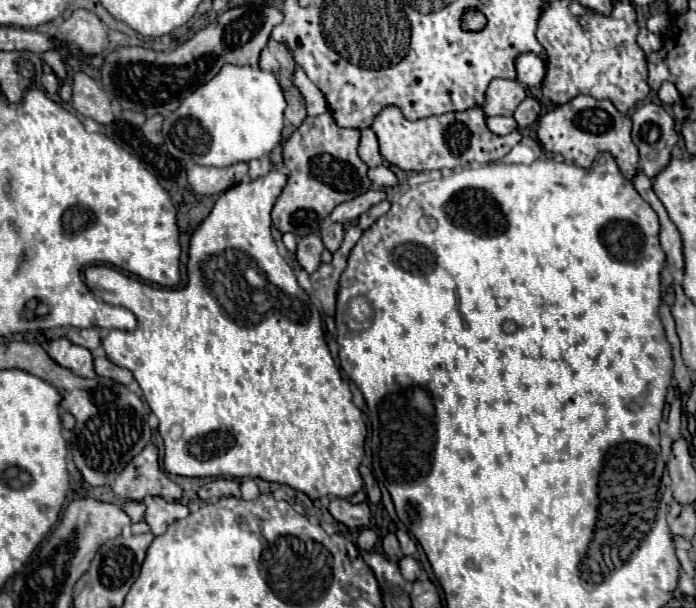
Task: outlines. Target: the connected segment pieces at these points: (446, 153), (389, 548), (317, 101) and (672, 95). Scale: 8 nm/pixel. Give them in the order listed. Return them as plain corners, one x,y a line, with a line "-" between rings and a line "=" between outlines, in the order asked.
388,106
384,108
374,124
372,130
378,136
380,154
404,172
424,172
424,170
442,170
442,168
456,168
464,164
488,164
488,162
502,162
504,156
516,146
522,136
520,132
510,132
506,136
496,136
486,126
486,116
482,108
470,108
462,112
448,112
440,116
428,116
416,122
404,120
398,108
=
394,534
384,536
384,540
382,540
382,550
384,550
384,554
390,558
390,562
394,562
394,564
402,558
402,550
400,550
398,538
396,538
=
296,68
294,72
294,84
298,86
298,90
302,92
302,96
306,98
306,108
308,108
308,116
318,116
324,114
328,110
326,106
326,98
322,94
322,90
318,90
318,86
314,86
308,76
304,74
302,68
=
664,82
658,90
658,98
664,102
664,104
674,104
680,100
680,94
676,90
676,86
672,82

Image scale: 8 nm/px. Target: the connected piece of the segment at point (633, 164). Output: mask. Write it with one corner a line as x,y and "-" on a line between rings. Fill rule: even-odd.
578,96
556,106
538,120
538,140
548,152
562,154
566,162
576,162
582,168
588,168
596,154
610,152
626,178
632,178
638,168
638,148
630,138
630,130
630,118
620,114
610,100
596,100
590,96

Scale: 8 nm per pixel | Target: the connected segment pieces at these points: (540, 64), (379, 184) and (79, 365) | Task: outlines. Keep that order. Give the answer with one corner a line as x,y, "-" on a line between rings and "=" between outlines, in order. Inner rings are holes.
526,52
516,58
516,72
518,72
518,80
524,86
540,86
546,74
546,66
544,60
538,58
534,52
=
388,166
370,168
368,170
368,178
372,180
372,186
374,188
388,188
388,186
394,186
398,182
396,176
394,176
394,172
=
60,338
50,342
48,356
58,362
60,366
72,370
74,374
82,378
94,378
94,366
92,366
92,354
84,346
72,344
68,338

